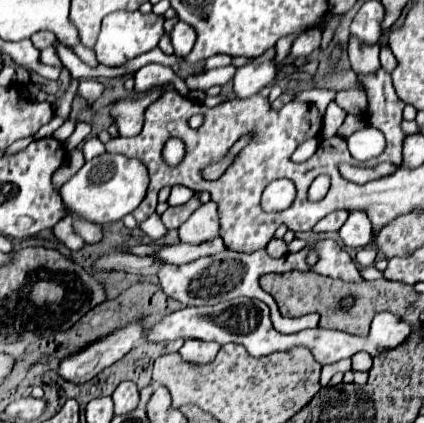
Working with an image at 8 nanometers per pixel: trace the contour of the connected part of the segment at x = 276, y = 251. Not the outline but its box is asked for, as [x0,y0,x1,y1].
[266,239,288,257]

